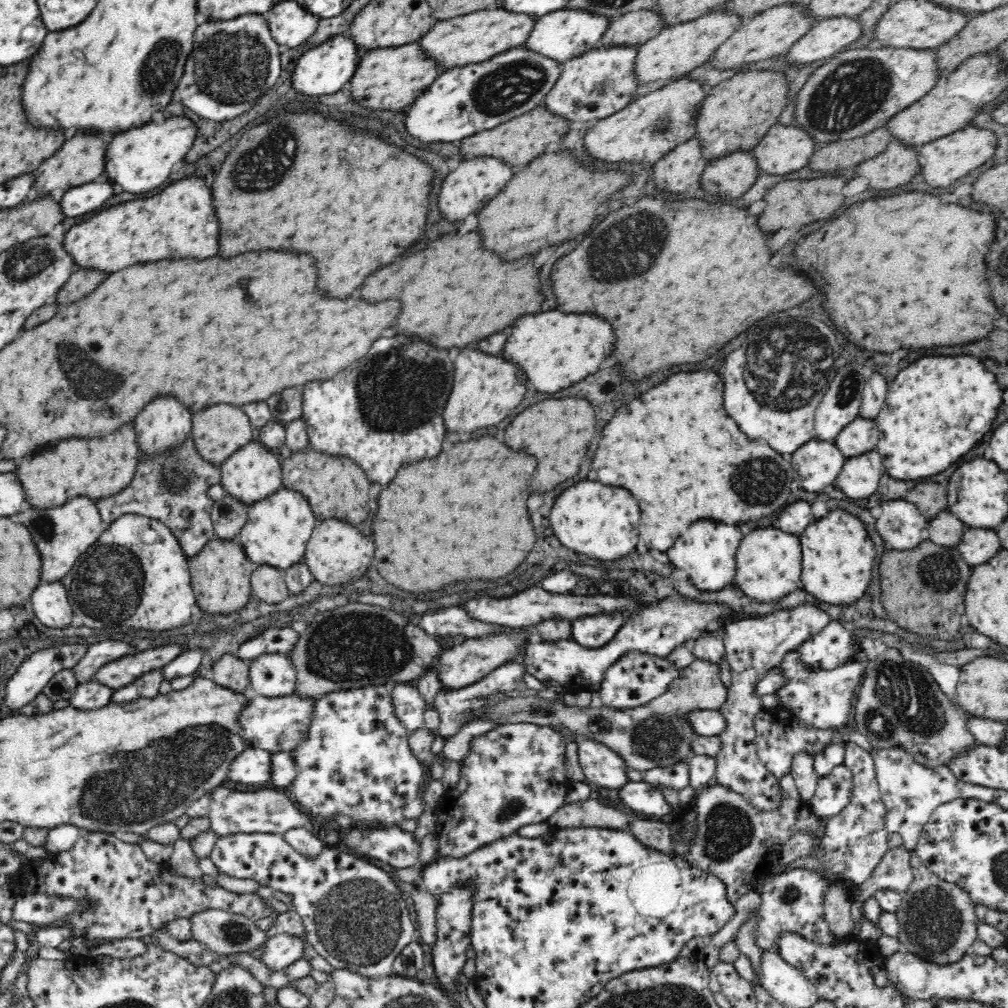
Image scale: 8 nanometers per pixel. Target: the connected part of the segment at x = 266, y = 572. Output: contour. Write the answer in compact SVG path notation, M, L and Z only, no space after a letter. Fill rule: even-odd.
M259 565L251 575L253 594L270 605L282 602L289 595L283 575L284 571L276 566Z

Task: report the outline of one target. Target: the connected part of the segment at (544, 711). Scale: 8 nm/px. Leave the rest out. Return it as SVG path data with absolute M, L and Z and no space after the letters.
M699 658L696 659L692 664L689 664L686 666L686 668L683 668L680 670L680 676L670 684L670 690L668 690L668 693L662 694L659 698L656 698L654 700L651 700L650 702L647 702L646 704L643 704L642 706L636 706L636 708L630 708L630 709L624 709L624 710L618 710L617 708L610 708L609 706L604 706L601 704L591 704L590 706L568 706L563 699L564 698L558 698L555 700L549 700L548 698L540 698L539 692L536 690L532 690L528 688L527 686L524 686L524 688L520 688L519 690L512 690L507 691L506 693L495 693L494 695L491 695L488 697L482 697L478 699L484 699L484 704L478 708L478 710L466 710L466 718L462 720L462 726L466 726L468 723L474 722L474 721L483 721L486 719L486 721L492 721L494 723L494 726L498 725L509 725L509 724L518 724L518 723L530 723L535 724L541 727L552 727L556 731L560 731L563 729L568 729L573 734L582 734L582 736L586 736L586 738L589 738L590 740L605 744L608 748L611 748L613 751L616 751L624 760L626 761L627 768L631 770L639 770L639 771L645 771L650 770L651 768L656 768L656 766L670 766L670 764L674 764L674 762L680 762L680 760L687 761L688 758L692 755L692 747L690 747L690 742L694 740L696 737L696 734L692 732L692 727L684 721L684 714L688 712L688 710L696 710L696 708L699 708L700 710L719 710L720 706L724 704L726 698L727 698L727 688L724 686L724 684L721 682L721 678L719 675L719 668L718 664L714 662L710 662L709 660L700 660Z

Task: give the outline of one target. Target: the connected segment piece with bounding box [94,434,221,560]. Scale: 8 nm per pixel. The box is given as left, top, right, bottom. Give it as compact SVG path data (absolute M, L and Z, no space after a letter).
M188 434L168 454L143 453L142 458L139 457L138 459L136 472L132 480L128 482L128 486L124 486L116 494L110 494L110 496L104 496L94 501L97 504L105 527L126 513L140 514L163 522L176 535L184 550L184 555L190 560L196 557L196 554L199 554L204 546L216 536L211 519L214 500L207 495L208 490L214 484L221 484L221 465L206 462L198 452L194 439Z

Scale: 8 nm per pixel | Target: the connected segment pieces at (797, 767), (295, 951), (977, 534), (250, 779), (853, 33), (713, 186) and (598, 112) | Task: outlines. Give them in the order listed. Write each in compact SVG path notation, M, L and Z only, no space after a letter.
M796 752L790 766L790 774L794 779L798 798L804 803L814 796L820 777L813 764L814 756L810 753Z
M279 931L265 942L262 960L268 968L282 970L297 960L304 959L305 944L306 941L301 936Z
M982 528L966 530L960 544L958 544L962 558L970 566L988 562L1000 548L1002 546L998 542L998 534L994 530L982 530Z
M248 747L230 765L229 778L240 784L264 784L270 780L273 753Z
M857 17L816 19L811 29L784 53L786 63L802 65L830 59L856 42L862 33L863 26Z
M736 151L710 160L699 186L714 199L734 199L744 194L758 178L760 170L751 151Z
M638 44L604 46L588 50L563 63L562 74L542 104L554 114L571 122L600 120L616 114L637 96L639 82L636 78Z

